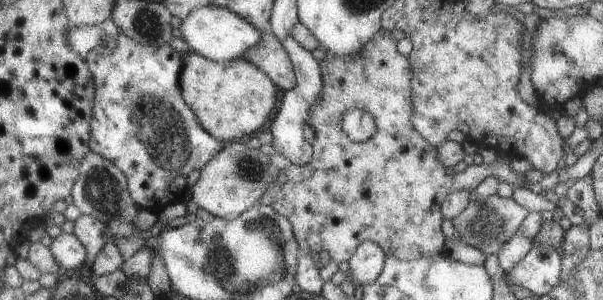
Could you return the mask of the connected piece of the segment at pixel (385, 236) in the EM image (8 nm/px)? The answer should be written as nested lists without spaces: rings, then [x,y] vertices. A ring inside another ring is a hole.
[[[385,28],[379,29],[371,41],[365,44],[363,49],[359,49],[357,53],[353,55],[341,55],[332,53],[329,49],[324,48],[325,54],[323,59],[320,61],[322,66],[323,74],[323,93],[319,97],[319,103],[315,103],[315,107],[311,109],[309,113],[309,121],[305,123],[305,137],[313,144],[314,156],[313,159],[307,164],[302,166],[291,165],[285,169],[281,169],[275,185],[271,189],[267,189],[267,193],[259,199],[259,203],[274,207],[283,217],[291,220],[294,225],[294,232],[298,238],[299,245],[301,246],[301,252],[304,254],[310,254],[313,252],[327,251],[330,259],[334,262],[343,263],[343,261],[349,262],[351,257],[354,256],[355,250],[364,241],[374,241],[379,243],[381,247],[385,250],[388,257],[396,257],[397,259],[411,261],[411,259],[421,259],[421,257],[431,257],[431,255],[436,255],[437,253],[444,252],[445,244],[447,243],[447,238],[445,238],[445,233],[443,233],[443,214],[442,207],[446,201],[446,197],[457,191],[458,189],[472,189],[481,185],[482,181],[485,181],[487,177],[495,176],[500,179],[501,182],[505,182],[515,187],[531,187],[531,183],[527,181],[527,177],[522,175],[521,172],[515,171],[511,167],[509,159],[505,157],[495,158],[495,160],[489,165],[475,165],[471,164],[464,171],[459,173],[454,173],[449,175],[445,171],[446,166],[443,165],[442,159],[439,157],[437,148],[431,145],[427,138],[423,137],[423,134],[419,130],[415,129],[414,117],[416,106],[414,105],[414,74],[413,69],[411,69],[411,63],[408,56],[403,56],[399,51],[397,51],[397,41],[390,36],[391,30],[386,30]],[[349,109],[363,109],[367,113],[371,113],[375,117],[375,123],[377,123],[377,131],[373,135],[373,139],[367,139],[367,141],[356,141],[351,142],[345,133],[345,129],[341,129],[343,125],[343,117]]]

